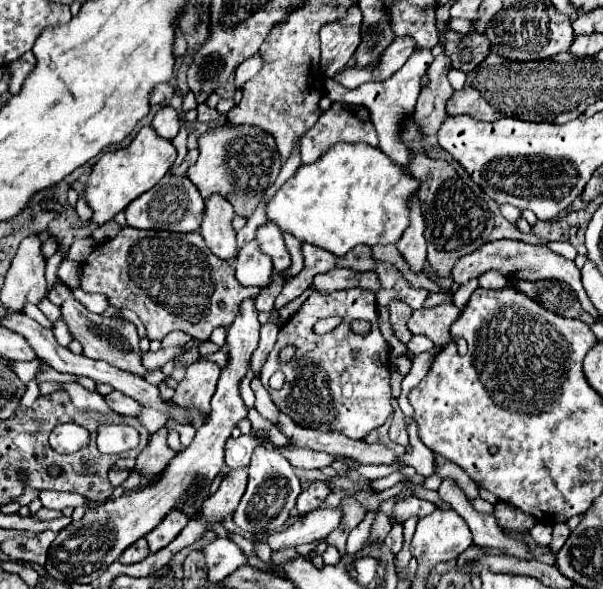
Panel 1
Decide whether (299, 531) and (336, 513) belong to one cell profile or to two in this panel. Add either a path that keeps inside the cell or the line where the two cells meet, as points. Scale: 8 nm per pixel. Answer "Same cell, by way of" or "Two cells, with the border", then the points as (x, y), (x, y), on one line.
Same cell, by way of (317, 525)

